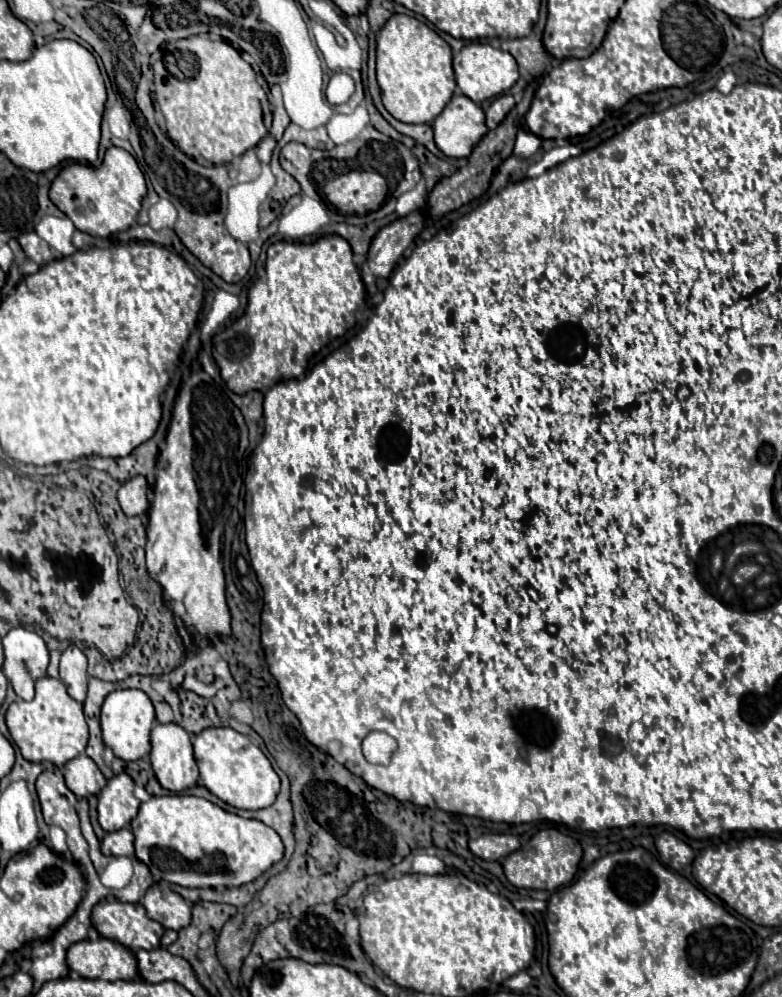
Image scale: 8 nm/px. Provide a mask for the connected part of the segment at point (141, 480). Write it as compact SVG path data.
M138 475L122 483L118 491L118 503L126 515L142 515L148 509L148 483L146 477Z

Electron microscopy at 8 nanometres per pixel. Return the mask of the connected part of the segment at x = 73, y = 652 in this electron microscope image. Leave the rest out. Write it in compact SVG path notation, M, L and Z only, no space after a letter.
M68 645L60 657L60 681L66 685L66 691L74 701L84 703L88 683L86 655L76 645Z

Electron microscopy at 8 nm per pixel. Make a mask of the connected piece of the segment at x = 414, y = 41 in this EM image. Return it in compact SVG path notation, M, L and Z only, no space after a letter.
M392 15L380 29L376 73L386 111L402 123L432 123L456 91L450 45L434 29L410 15Z

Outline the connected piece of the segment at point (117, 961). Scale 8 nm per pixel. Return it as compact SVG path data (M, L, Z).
M100 937L98 941L78 941L68 949L66 963L86 979L132 981L138 977L134 953L118 941Z

